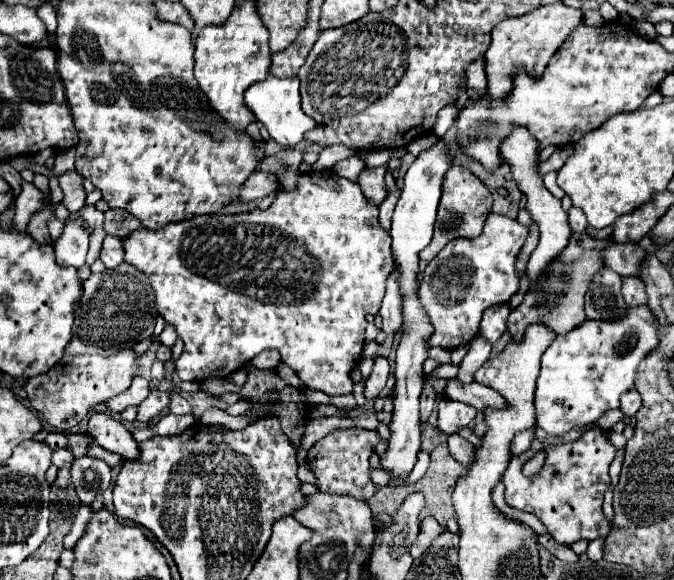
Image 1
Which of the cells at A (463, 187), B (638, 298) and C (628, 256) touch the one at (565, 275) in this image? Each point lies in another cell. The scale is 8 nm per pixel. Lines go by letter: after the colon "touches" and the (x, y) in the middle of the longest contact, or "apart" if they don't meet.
A: apart
B: apart
C: touches (602, 254)

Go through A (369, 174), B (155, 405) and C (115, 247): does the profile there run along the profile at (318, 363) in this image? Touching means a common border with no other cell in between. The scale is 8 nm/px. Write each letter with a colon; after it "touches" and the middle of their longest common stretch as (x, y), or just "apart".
A: touches (365, 195)
B: apart
C: touches (122, 249)

